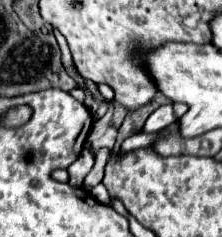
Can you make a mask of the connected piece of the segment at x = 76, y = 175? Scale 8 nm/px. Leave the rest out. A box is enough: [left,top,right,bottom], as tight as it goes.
[67,150,93,186]

